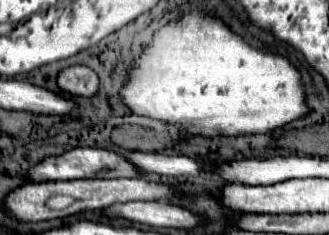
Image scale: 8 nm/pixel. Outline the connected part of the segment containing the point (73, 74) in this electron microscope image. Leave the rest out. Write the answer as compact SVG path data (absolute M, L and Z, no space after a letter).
M68 67L58 75L58 85L64 93L70 95L82 95L82 97L90 97L96 95L100 89L100 79L96 75L96 71L92 71L90 67Z

